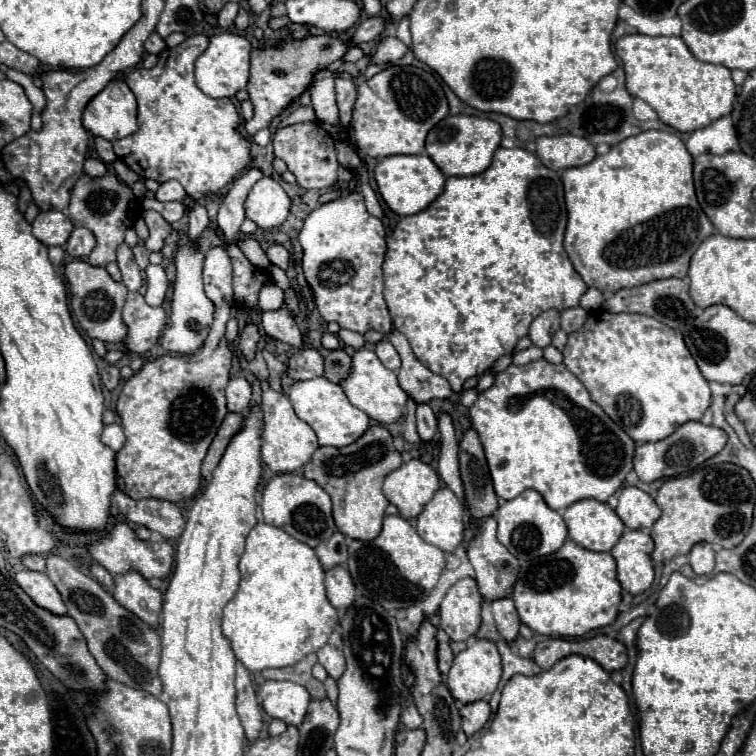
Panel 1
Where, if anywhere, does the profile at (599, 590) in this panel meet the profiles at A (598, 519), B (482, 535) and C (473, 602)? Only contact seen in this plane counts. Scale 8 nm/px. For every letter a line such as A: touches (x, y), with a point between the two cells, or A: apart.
A: touches (585, 547)
B: touches (516, 579)
C: apart

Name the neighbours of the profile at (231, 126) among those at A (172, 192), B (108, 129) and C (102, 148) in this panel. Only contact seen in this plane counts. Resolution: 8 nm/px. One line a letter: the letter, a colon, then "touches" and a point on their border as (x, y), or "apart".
A: touches (177, 181)
B: touches (136, 111)
C: touches (113, 150)

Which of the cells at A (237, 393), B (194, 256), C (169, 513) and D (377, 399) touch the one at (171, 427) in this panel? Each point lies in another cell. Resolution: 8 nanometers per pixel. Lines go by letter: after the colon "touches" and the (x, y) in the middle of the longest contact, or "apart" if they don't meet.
A: touches (225, 394)
B: touches (205, 295)
C: touches (146, 497)
D: apart

